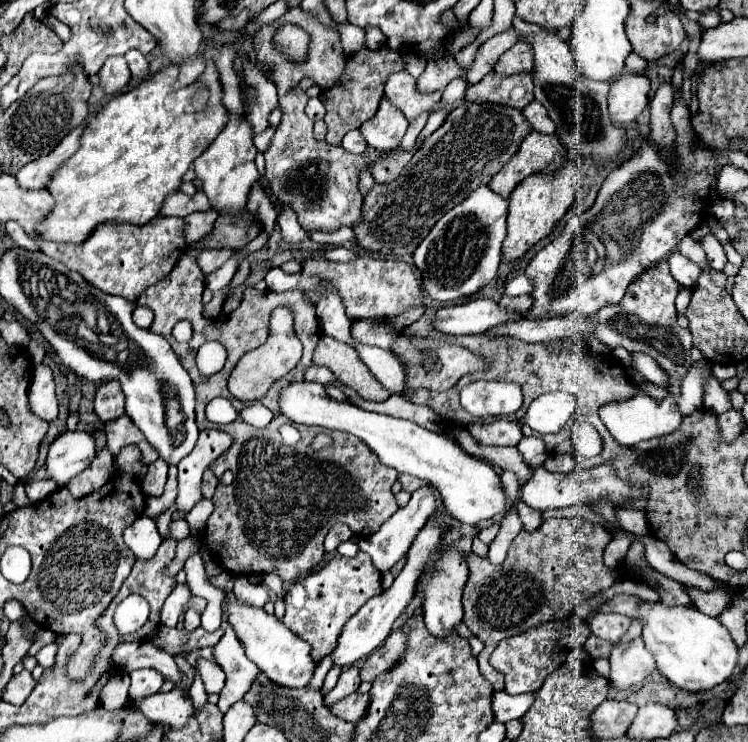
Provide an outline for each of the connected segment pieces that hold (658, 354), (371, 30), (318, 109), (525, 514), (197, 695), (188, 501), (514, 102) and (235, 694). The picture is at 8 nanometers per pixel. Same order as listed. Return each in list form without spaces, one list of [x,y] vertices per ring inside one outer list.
[[[667,260],[657,262],[645,270],[639,278],[635,278],[623,300],[613,306],[601,308],[593,318],[597,320],[595,336],[609,348],[627,348],[631,352],[645,352],[649,354],[667,374],[669,384],[667,390],[671,396],[681,394],[681,380],[687,376],[693,360],[691,360],[691,334],[677,324],[677,310],[675,310],[675,296],[679,292],[679,282],[671,276]]]
[[[368,26],[365,28],[365,44],[370,50],[379,50],[385,45],[386,38],[377,27]]]
[[[311,98],[309,102],[307,102],[307,108],[305,108],[305,112],[307,112],[307,116],[311,118],[311,120],[319,120],[319,118],[323,118],[325,116],[325,106],[321,104],[321,100],[319,98]]]
[[[521,498],[517,500],[517,512],[521,516],[521,522],[523,522],[523,530],[537,530],[543,522],[543,516],[541,516],[541,510],[533,510],[531,506],[527,506]]]
[[[195,670],[195,682],[189,688],[189,694],[191,694],[191,700],[193,700],[193,708],[195,710],[199,710],[207,702],[207,692],[203,688],[203,680],[201,680],[201,676],[199,676],[197,670]]]
[[[203,430],[199,434],[197,446],[189,456],[185,456],[177,468],[179,468],[179,496],[177,496],[177,508],[189,512],[203,496],[201,496],[201,476],[205,468],[219,458],[223,452],[231,446],[231,436],[219,430]]]
[[[489,72],[479,84],[473,84],[465,90],[465,102],[487,102],[501,104],[509,108],[523,110],[529,102],[533,102],[533,76],[531,74],[515,74],[515,76],[499,76]]]
[[[223,614],[223,628],[225,634],[213,646],[213,656],[215,662],[227,674],[227,684],[219,692],[219,704],[217,704],[220,711],[225,714],[235,700],[243,700],[243,696],[253,686],[261,670],[245,656],[241,642],[237,642],[237,636],[233,634],[233,630],[229,630],[229,622],[225,622],[225,614]]]

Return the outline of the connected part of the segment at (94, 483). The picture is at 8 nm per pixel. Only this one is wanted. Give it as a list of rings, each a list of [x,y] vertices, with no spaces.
[[[105,432],[99,434],[97,440],[99,440],[97,458],[91,462],[91,466],[85,472],[81,472],[81,474],[73,476],[71,480],[67,480],[65,484],[61,484],[61,488],[67,488],[71,492],[71,496],[77,500],[99,490],[105,482],[109,482],[113,478],[113,472],[115,472],[113,454],[105,446]]]

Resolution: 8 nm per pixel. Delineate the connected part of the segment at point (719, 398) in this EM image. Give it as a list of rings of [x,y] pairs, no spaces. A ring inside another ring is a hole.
[[[709,374],[705,378],[705,386],[703,386],[703,408],[715,412],[715,414],[723,414],[725,410],[731,408],[731,400],[729,394],[721,388],[719,380]]]

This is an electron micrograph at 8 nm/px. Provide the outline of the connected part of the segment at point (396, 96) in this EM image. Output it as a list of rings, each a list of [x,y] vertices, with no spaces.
[[[407,72],[393,74],[385,84],[385,96],[401,108],[405,118],[411,122],[415,120],[423,110],[433,108],[441,100],[441,92],[419,92],[417,80],[411,78]]]

